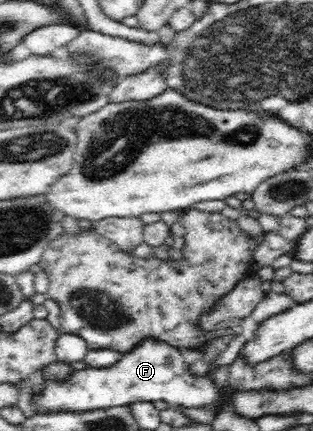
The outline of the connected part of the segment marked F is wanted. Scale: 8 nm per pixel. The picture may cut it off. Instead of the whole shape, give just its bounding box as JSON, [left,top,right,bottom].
[31,337,223,414]

